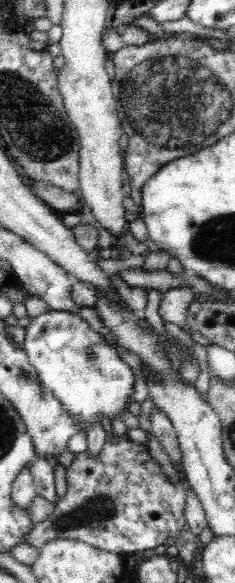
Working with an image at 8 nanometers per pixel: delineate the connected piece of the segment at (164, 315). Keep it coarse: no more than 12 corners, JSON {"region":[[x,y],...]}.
{"region":[[186,287],[168,290],[158,305],[162,323],[185,330],[200,346],[206,337],[187,325],[187,308],[194,291]]}

